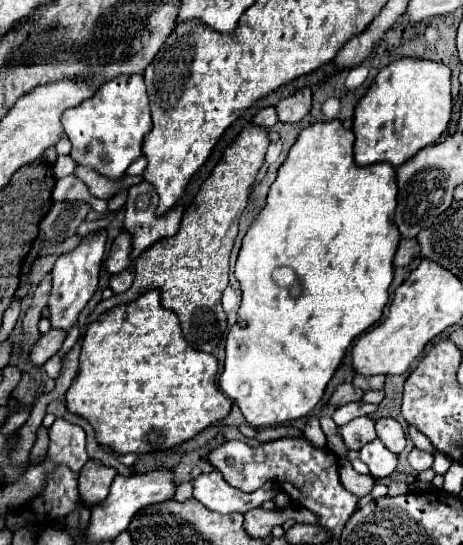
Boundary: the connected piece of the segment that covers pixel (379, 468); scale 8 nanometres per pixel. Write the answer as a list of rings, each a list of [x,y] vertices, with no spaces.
[[[379,438],[365,444],[359,450],[359,458],[369,466],[375,478],[387,478],[397,470],[397,456],[391,450],[387,450]]]

